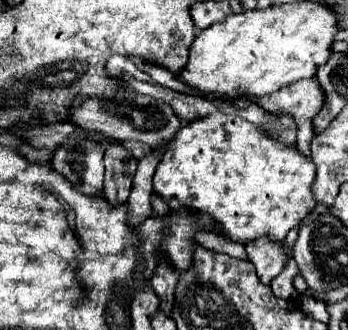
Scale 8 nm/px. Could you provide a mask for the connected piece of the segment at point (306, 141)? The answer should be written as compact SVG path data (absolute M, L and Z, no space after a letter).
M314 78L308 80L298 80L294 84L288 86L288 90L284 90L286 94L268 94L264 98L258 98L258 104L264 110L278 110L278 112L286 112L290 116L294 116L296 124L298 124L298 150L302 152L302 156L310 156L310 142L314 138L314 134L310 134L310 124L312 118L318 114L318 110L322 110L322 86L318 86L318 82L314 82Z

